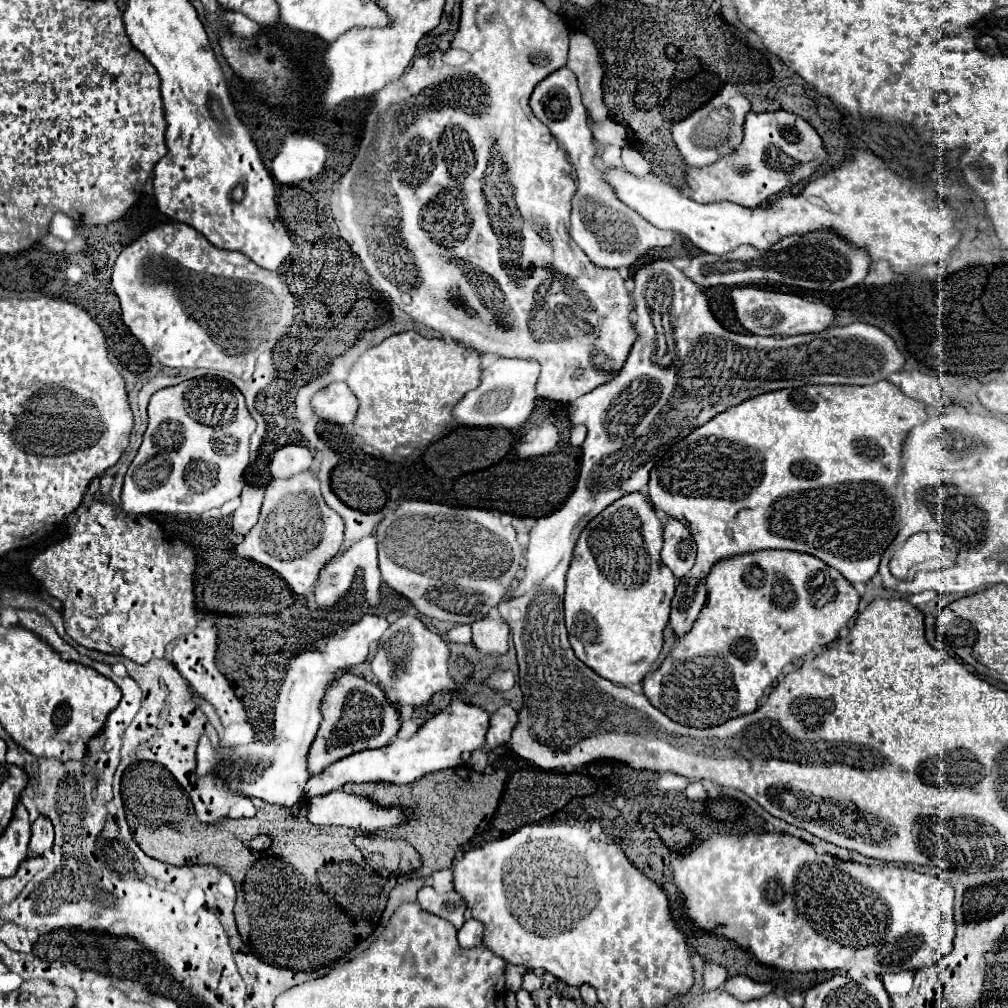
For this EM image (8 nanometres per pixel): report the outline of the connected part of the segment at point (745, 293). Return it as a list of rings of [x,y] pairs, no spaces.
[[[734,287],[728,293],[738,323],[754,333],[754,335],[802,335],[802,333],[818,333],[832,325],[834,311],[822,303],[810,303],[798,295],[776,293],[758,287]]]

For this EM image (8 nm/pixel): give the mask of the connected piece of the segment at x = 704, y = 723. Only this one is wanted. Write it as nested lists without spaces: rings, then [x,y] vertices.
[[[792,551],[748,553],[748,557],[720,561],[706,577],[706,589],[708,599],[692,629],[676,639],[670,657],[642,681],[648,701],[686,727],[716,727],[734,717],[754,713],[766,689],[782,675],[782,669],[836,641],[840,631],[854,619],[860,603],[858,591],[836,569],[812,555]]]

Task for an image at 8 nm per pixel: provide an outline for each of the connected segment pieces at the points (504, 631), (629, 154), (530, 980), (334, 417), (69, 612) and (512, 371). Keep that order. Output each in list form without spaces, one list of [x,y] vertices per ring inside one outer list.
[[[484,617],[472,625],[472,643],[484,655],[506,655],[508,653],[508,635],[510,629],[506,623],[498,623],[490,617]]]
[[[624,147],[622,149],[622,161],[624,161],[624,167],[632,175],[636,175],[636,177],[644,177],[644,175],[650,175],[652,173],[648,161],[636,149],[632,149],[632,147]]]
[[[534,971],[524,973],[524,977],[522,977],[522,989],[526,989],[528,993],[532,993],[532,991],[538,991],[540,985],[542,985],[542,979]]]
[[[332,383],[314,395],[312,407],[314,413],[322,419],[338,425],[348,425],[356,417],[358,399],[346,383]]]
[[[94,501],[78,517],[72,535],[38,553],[28,569],[48,595],[62,601],[66,633],[78,645],[122,655],[144,665],[152,657],[162,659],[170,641],[190,633],[198,625],[194,603],[194,569],[198,559],[194,553],[190,545],[166,535],[148,515],[128,515],[116,505]]]
[[[500,357],[482,371],[482,383],[474,391],[468,391],[454,409],[454,417],[460,425],[468,427],[506,427],[514,429],[522,425],[534,409],[536,381],[540,365],[534,359],[504,359]]]

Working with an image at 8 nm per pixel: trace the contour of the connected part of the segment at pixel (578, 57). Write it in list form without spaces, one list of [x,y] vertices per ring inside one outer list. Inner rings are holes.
[[[570,33],[568,69],[572,69],[578,77],[578,85],[582,91],[582,103],[590,113],[592,121],[604,121],[608,119],[608,109],[602,101],[602,65],[600,65],[600,53],[596,49],[596,43],[580,33]]]

